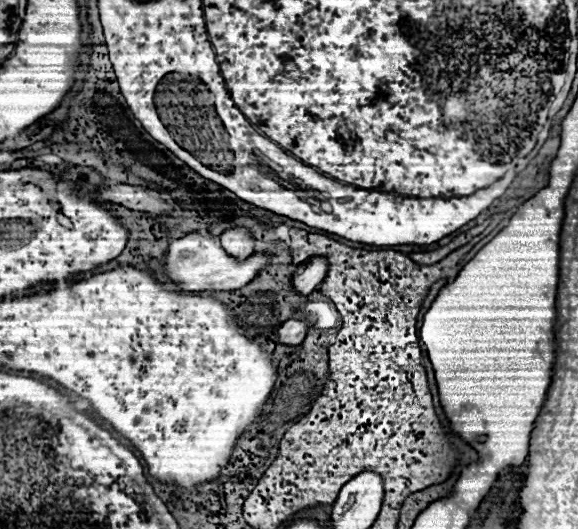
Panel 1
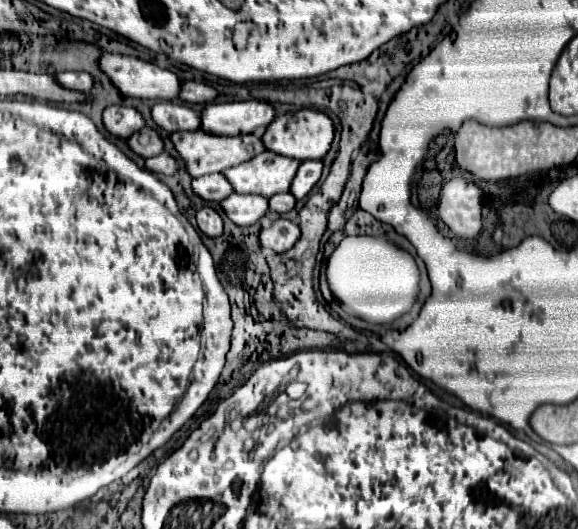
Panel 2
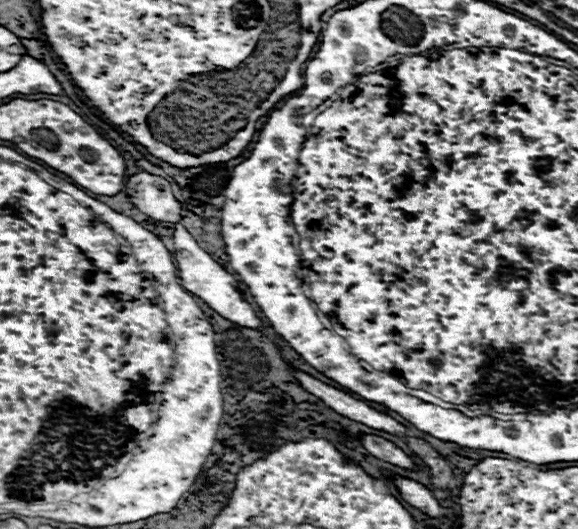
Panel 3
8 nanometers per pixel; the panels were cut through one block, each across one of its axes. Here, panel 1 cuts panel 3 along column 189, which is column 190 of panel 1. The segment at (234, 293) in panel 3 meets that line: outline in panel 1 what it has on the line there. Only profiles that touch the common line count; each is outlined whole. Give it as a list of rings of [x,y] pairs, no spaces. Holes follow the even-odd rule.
[[[190,232],[178,240],[174,240],[164,258],[166,274],[170,280],[184,292],[204,292],[204,290],[236,290],[246,286],[264,266],[270,264],[270,252],[254,252],[246,260],[236,260],[226,254],[220,242],[208,232]]]

